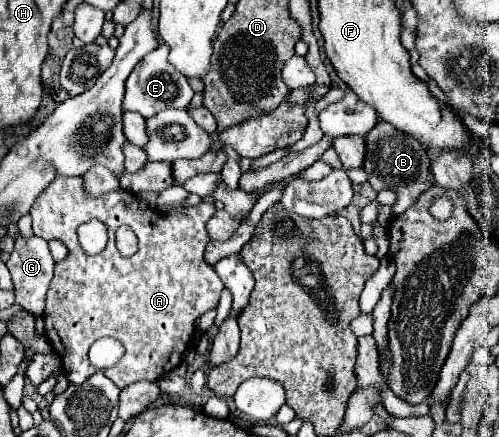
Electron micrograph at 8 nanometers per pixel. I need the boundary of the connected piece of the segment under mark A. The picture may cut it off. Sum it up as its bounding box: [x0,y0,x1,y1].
[31,177,223,389]

